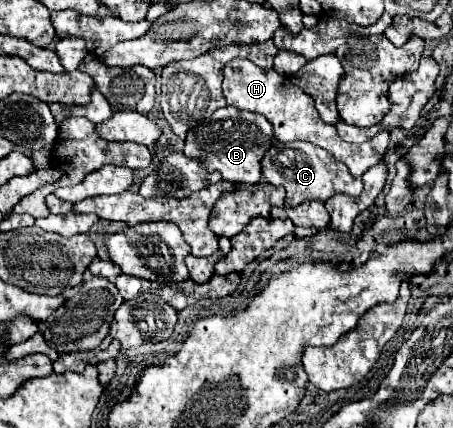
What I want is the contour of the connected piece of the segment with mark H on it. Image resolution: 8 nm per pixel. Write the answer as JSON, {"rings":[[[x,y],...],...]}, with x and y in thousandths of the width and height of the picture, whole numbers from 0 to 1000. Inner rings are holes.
{"rings":[[[517,138],[494,157],[494,194],[490,194],[494,231],[503,245],[525,250],[534,259],[556,259],[583,269],[600,297],[605,297],[605,320],[623,334],[631,329],[684,329],[702,343],[724,348],[746,376],[764,381],[773,404],[781,414],[795,414],[808,395],[817,395],[834,371],[848,367],[852,343],[857,343],[857,306],[839,306],[817,327],[799,339],[777,339],[751,325],[742,292],[711,287],[711,273],[702,269],[693,250],[693,231],[675,222],[662,203],[645,199],[645,189],[631,175],[614,175],[605,161],[574,161],[547,138]]]}

